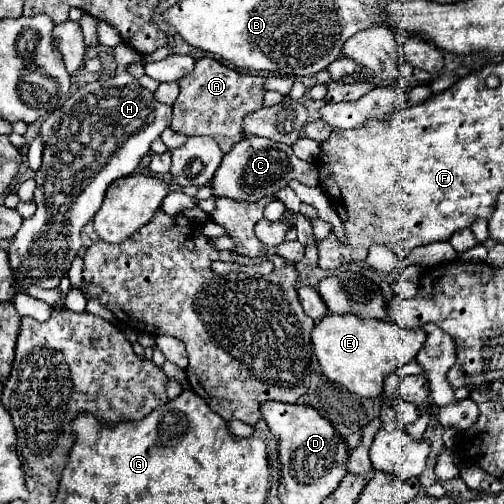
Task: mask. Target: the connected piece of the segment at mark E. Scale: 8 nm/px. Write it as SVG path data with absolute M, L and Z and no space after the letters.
M328 314L312 330L312 346L322 372L332 382L342 384L362 398L378 398L382 394L384 378L414 360L424 342L426 332L422 328L404 330L394 322L364 320L352 314Z

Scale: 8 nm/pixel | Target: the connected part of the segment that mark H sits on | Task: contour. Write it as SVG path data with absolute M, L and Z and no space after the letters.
M116 68L110 80L104 80L104 82L96 80L78 88L66 100L66 106L62 104L60 108L50 112L50 116L42 122L42 128L40 128L44 154L42 154L42 166L34 176L36 214L22 222L8 250L10 266L22 288L30 284L36 284L40 288L60 286L60 280L68 274L72 260L78 256L82 248L80 232L84 224L88 224L98 212L98 208L102 206L106 188L116 178L128 176L138 168L140 158L148 154L152 140L156 140L170 126L170 118L172 118L172 106L156 104L156 100L152 100L152 92L142 88L138 80L130 76L124 68Z

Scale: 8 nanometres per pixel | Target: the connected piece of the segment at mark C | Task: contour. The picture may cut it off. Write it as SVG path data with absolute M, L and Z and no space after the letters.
M246 136L236 144L222 160L222 166L212 178L212 194L216 198L232 198L236 202L256 202L264 196L274 196L280 188L288 186L288 180L300 180L306 186L318 186L318 166L298 160L290 146L264 140L260 136Z

